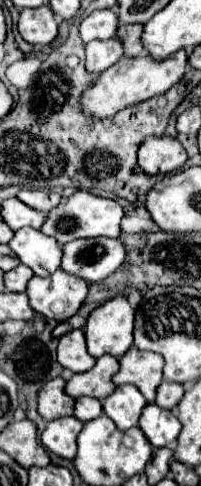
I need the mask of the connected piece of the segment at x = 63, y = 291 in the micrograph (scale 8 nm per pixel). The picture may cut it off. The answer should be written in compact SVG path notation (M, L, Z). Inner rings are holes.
M62 269L44 279L32 277L26 287L30 307L38 315L54 321L70 319L80 309L86 293L88 283Z

